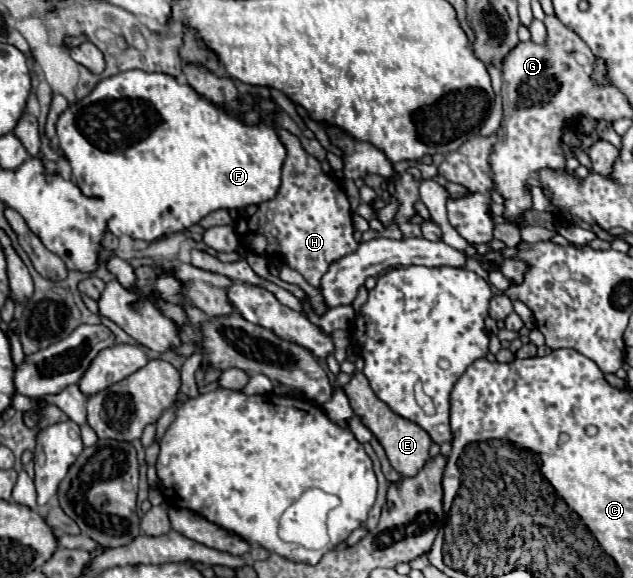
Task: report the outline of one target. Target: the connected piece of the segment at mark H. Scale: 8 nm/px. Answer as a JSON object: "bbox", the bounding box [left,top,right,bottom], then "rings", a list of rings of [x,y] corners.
{"bbox":[237,129,357,287],"rings":[[[277,129],[277,133],[287,147],[281,189],[275,199],[243,209],[239,213],[237,233],[247,249],[259,255],[281,255],[291,269],[297,269],[315,287],[331,259],[341,259],[357,247],[349,201],[341,185],[321,171],[319,161],[303,151],[295,135],[285,129]]]}

